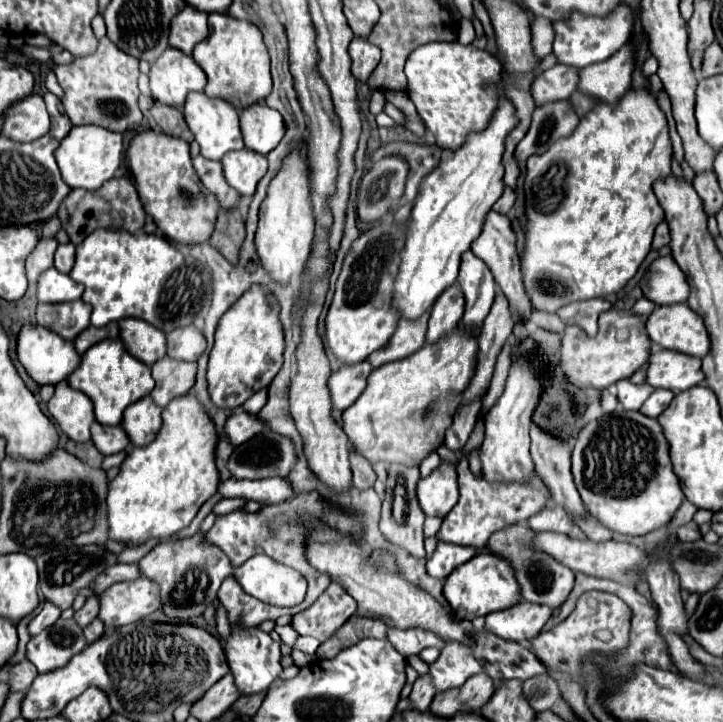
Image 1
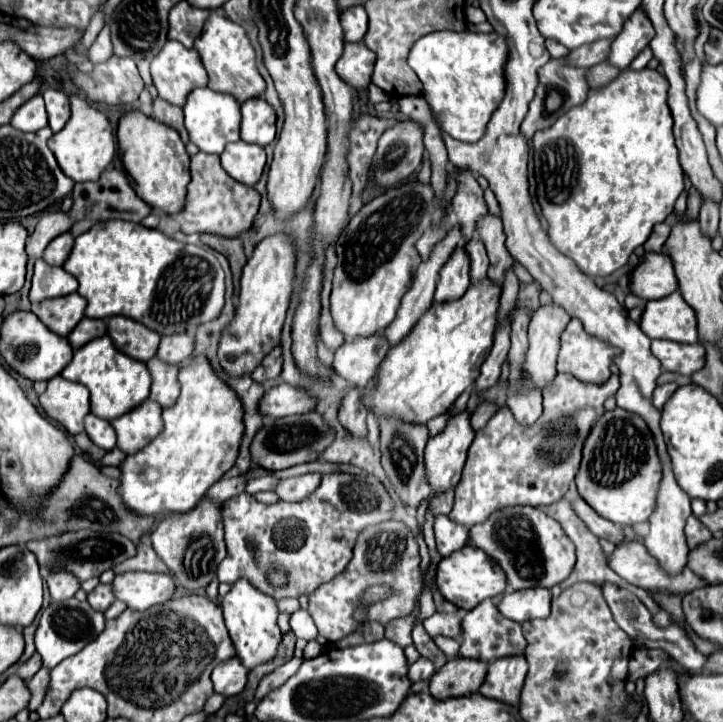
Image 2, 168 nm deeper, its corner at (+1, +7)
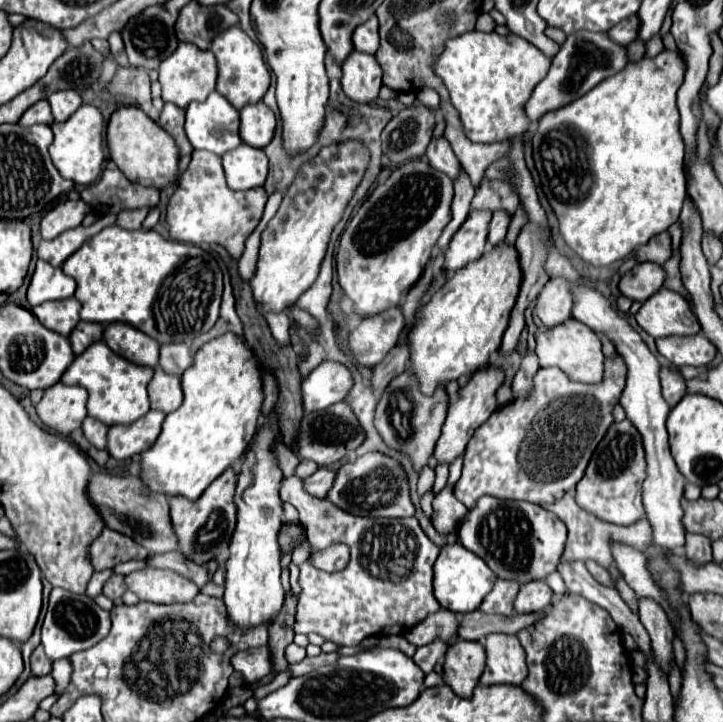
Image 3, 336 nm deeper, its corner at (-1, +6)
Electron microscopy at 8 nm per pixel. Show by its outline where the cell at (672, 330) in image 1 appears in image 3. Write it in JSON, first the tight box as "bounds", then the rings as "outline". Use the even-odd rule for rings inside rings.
{"bounds":[636,288,700,338],"outline":[[[668,288],[658,290],[650,300],[642,304],[636,314],[636,322],[652,338],[688,336],[700,332],[700,324],[692,316],[690,304],[678,292]]]}

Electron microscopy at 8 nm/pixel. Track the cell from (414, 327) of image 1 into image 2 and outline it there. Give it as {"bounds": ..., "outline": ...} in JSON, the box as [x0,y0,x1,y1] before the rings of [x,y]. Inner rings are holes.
{"bounds":[384,227,460,345],"outline":[[[454,227],[454,229],[448,233],[448,237],[442,239],[440,245],[434,247],[434,251],[432,251],[432,259],[420,263],[420,267],[416,269],[414,279],[412,279],[412,287],[410,287],[410,291],[404,295],[396,319],[392,321],[392,325],[388,325],[388,329],[384,329],[384,337],[388,339],[390,345],[398,345],[398,343],[400,343],[400,341],[402,341],[402,339],[414,329],[414,325],[418,323],[418,319],[430,309],[430,305],[432,305],[432,297],[434,297],[434,289],[436,289],[436,283],[438,283],[438,277],[440,277],[440,269],[442,269],[442,265],[450,259],[450,255],[454,253],[454,249],[458,247],[458,241],[460,241],[460,227]]]}

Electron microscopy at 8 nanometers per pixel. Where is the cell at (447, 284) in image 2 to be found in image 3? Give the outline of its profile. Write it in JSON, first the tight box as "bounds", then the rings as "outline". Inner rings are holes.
{"bounds":[444,210,492,274],"outline":[[[470,210],[470,218],[462,224],[462,230],[454,234],[450,240],[450,246],[446,250],[444,270],[454,274],[458,268],[466,266],[468,262],[480,258],[486,252],[486,236],[488,236],[488,224],[492,220],[492,214],[488,210]]]}

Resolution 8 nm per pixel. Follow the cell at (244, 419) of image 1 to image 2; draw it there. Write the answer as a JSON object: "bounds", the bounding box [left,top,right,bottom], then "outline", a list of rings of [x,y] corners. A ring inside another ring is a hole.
{"bounds":[258,385,314,417],"outline":[[[276,385],[268,389],[258,401],[258,413],[262,417],[288,417],[312,411],[314,399],[292,385]]]}

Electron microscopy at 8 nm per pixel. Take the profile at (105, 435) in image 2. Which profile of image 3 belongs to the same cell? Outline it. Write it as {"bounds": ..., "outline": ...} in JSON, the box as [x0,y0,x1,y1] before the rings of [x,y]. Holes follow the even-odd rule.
{"bounds":[82,416,108,448],"outline":[[[86,416],[84,422],[82,422],[82,432],[84,432],[86,440],[88,440],[92,446],[96,446],[96,448],[104,448],[104,446],[106,446],[108,426],[102,424],[100,420]]]}

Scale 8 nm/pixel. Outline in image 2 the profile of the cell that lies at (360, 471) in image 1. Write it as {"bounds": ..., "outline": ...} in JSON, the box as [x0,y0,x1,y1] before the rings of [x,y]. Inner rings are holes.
{"bounds":[338,387,368,439],"outline":[[[350,387],[348,395],[344,397],[342,407],[338,411],[338,421],[356,439],[364,439],[368,435],[366,411],[364,411],[364,405],[360,403],[360,389]]]}

